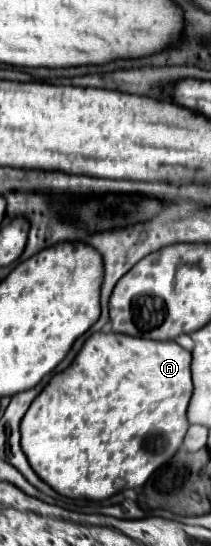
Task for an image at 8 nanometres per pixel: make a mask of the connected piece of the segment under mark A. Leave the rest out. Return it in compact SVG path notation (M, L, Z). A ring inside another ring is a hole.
M92 333L80 353L76 355L76 359L60 373L56 373L50 383L42 389L42 393L36 397L36 401L30 405L30 409L26 411L26 417L20 421L20 445L22 451L26 453L28 459L32 459L30 467L34 469L34 473L46 483L50 485L56 493L70 497L70 499L94 499L94 501L102 501L112 497L114 493L122 491L122 489L132 489L132 487L140 487L148 481L148 477L166 461L172 459L172 455L180 449L182 439L186 435L188 429L188 419L186 419L186 409L188 409L188 401L192 397L192 379L190 379L190 351L182 349L178 343L174 341L152 341L152 339L136 339L130 335L118 335L118 333Z

